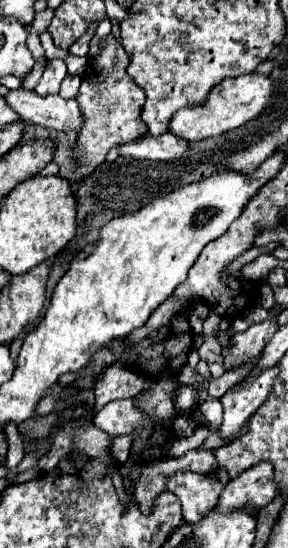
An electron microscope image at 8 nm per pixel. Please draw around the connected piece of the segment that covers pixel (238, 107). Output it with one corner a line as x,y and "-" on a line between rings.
250,72
250,74
244,74
244,76
236,76
236,78
226,78
224,82
220,82
218,86
214,86
210,90
204,104
188,106
188,108
178,110
172,116
172,120
168,124
168,130
174,136
184,138
188,142
218,136
218,134
234,130
234,128
246,124
248,120
256,118
268,106
270,96
272,96
272,82
268,82
268,76
264,76
264,74

